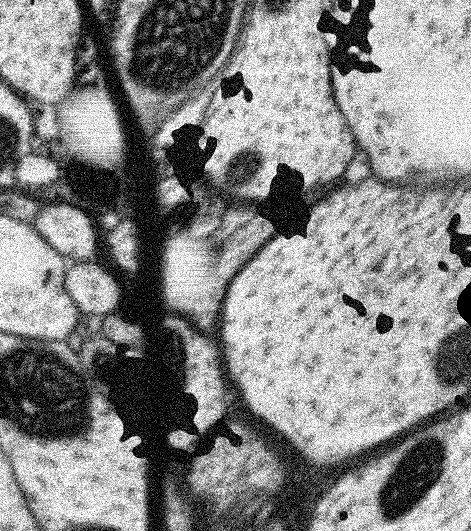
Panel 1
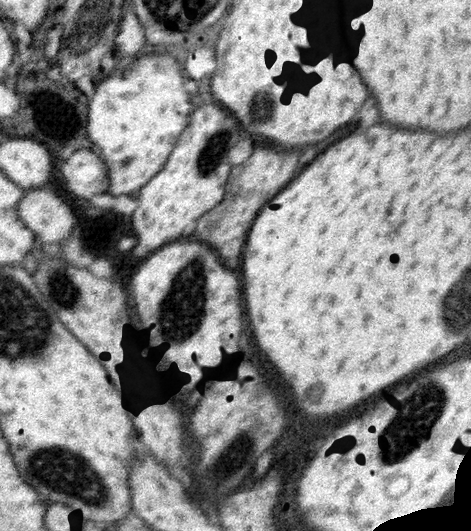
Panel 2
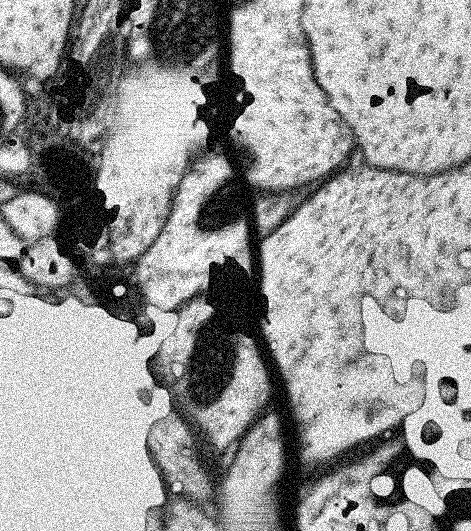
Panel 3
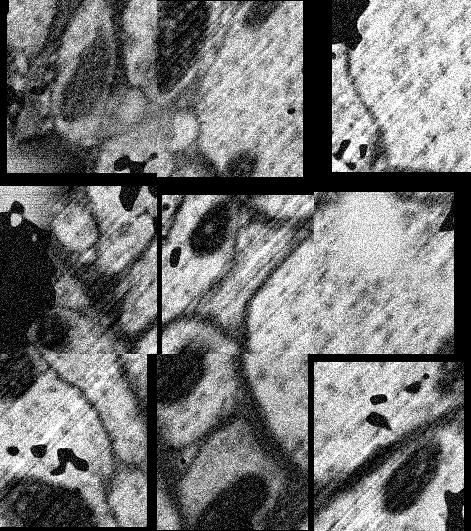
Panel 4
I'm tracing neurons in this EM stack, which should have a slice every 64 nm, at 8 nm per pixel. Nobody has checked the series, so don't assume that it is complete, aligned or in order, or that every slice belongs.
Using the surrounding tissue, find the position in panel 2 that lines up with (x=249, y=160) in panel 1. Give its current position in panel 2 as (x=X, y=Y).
(x=268, y=95)

